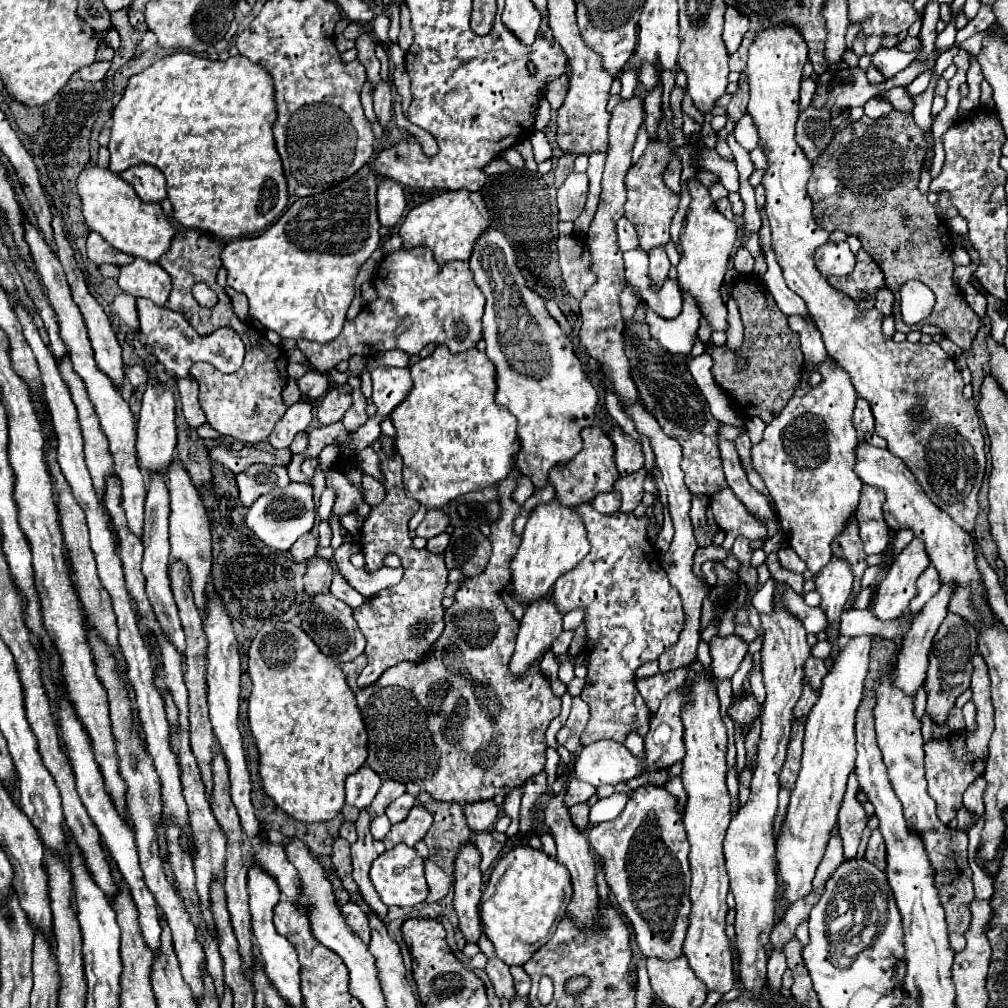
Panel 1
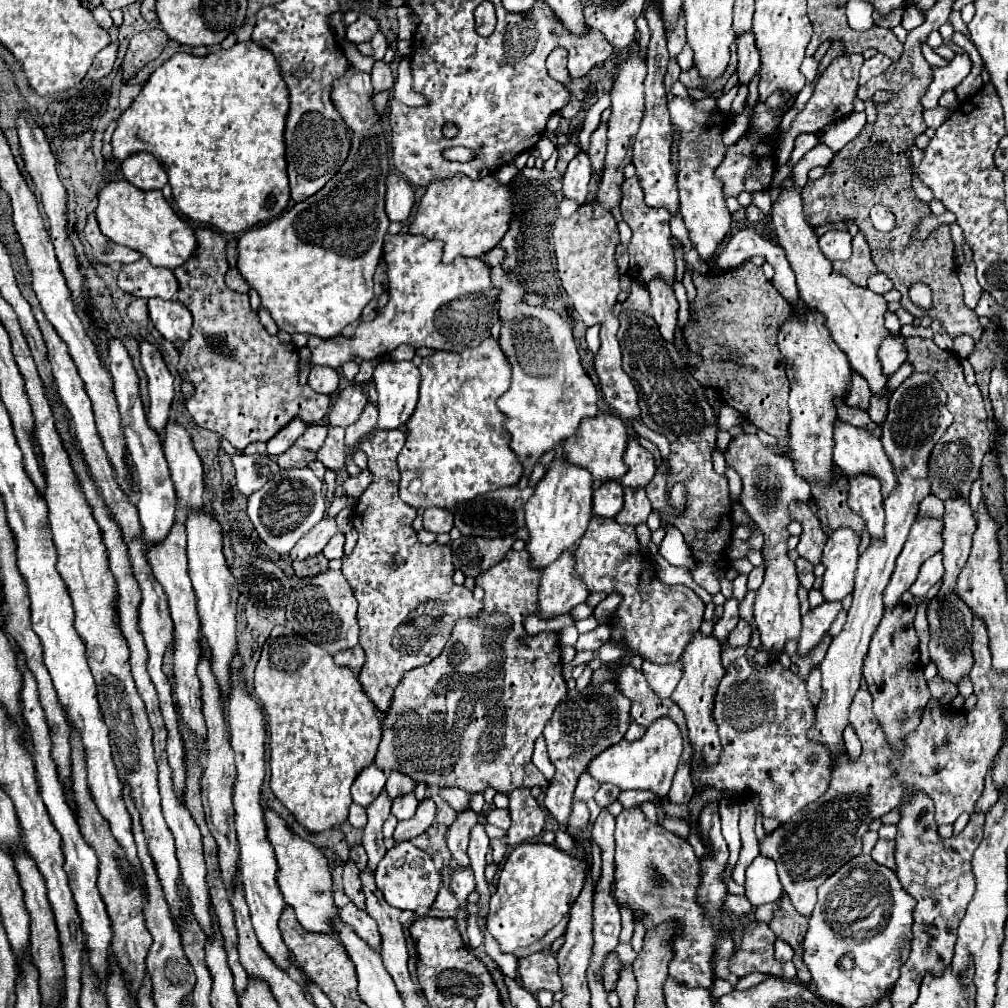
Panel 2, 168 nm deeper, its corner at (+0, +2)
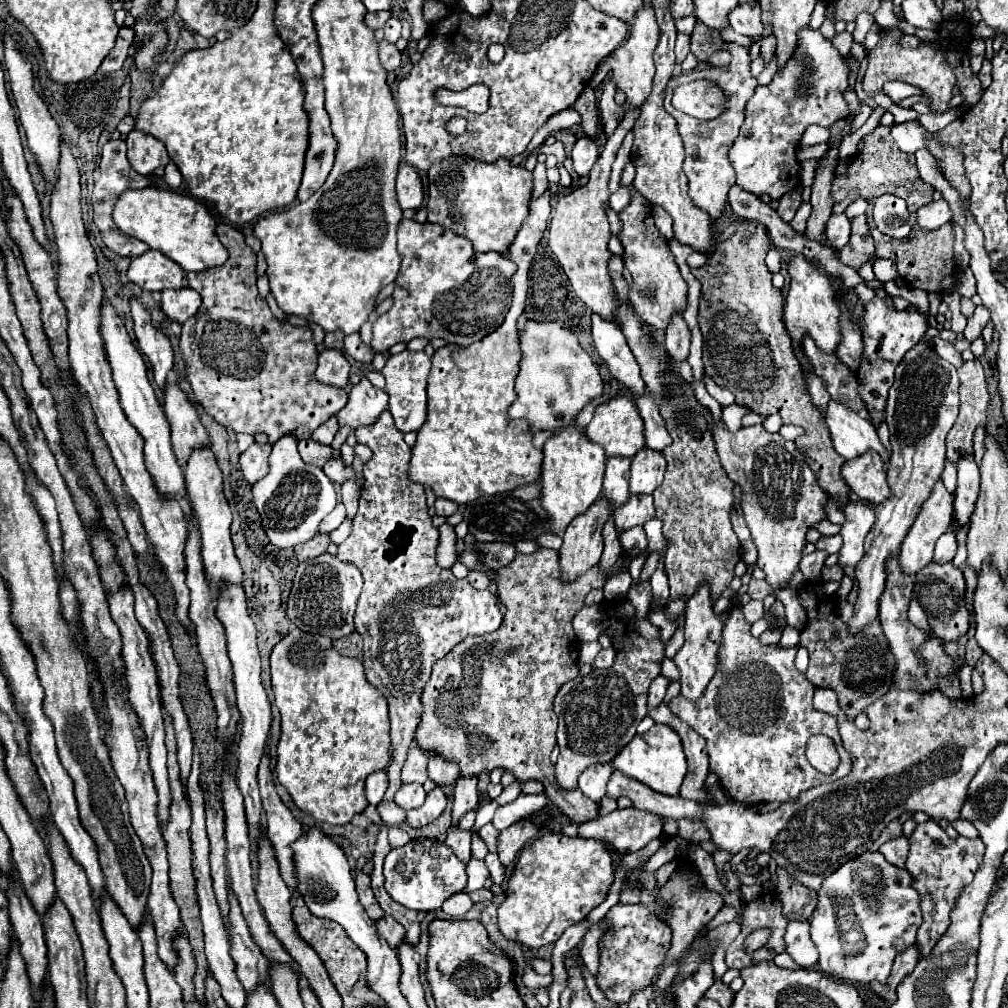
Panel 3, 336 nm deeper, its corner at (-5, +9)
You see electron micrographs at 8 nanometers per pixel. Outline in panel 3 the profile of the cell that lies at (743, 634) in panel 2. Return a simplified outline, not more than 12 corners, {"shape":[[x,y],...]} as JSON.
{"shape":[[748,601],[744,615],[748,621],[764,617],[762,601]]}

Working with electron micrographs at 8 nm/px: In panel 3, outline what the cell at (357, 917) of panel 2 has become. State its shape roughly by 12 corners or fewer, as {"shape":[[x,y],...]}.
{"shape":[[390,915],[376,923],[392,949],[406,939],[406,929]]}

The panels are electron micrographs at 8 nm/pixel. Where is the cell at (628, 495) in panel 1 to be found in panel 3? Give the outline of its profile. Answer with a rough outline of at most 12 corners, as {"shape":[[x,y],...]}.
{"shape":[[630,495],[616,509],[616,531],[654,517],[652,495]]}

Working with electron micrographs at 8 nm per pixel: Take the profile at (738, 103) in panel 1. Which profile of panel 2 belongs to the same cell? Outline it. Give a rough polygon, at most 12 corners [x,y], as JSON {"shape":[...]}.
{"shape":[[751,32],[737,38],[739,86],[749,86],[759,68]]}

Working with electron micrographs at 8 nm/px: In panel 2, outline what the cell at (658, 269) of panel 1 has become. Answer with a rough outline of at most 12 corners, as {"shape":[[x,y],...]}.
{"shape":[[649,280],[649,316],[661,336],[673,342],[677,326],[675,294],[661,280]]}

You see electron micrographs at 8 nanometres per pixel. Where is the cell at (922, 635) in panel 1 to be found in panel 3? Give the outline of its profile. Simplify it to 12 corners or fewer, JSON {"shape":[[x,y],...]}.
{"shape":[[974,455],[958,459],[954,517],[970,521],[978,499],[980,469]]}

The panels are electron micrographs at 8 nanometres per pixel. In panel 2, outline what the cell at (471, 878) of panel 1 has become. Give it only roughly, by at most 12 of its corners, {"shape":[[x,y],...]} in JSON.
{"shape":[[457,814],[447,830],[447,846],[455,864],[469,866],[467,846],[479,816]]}

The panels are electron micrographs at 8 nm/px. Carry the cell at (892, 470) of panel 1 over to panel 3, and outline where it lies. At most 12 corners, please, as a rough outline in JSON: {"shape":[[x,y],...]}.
{"shape":[[830,399],[824,421],[844,459],[874,449],[888,463],[874,425]]}

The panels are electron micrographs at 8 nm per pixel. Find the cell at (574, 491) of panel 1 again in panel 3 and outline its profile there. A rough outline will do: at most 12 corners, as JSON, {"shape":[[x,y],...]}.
{"shape":[[634,399],[602,403],[586,435],[608,457],[634,457],[646,445]]}

